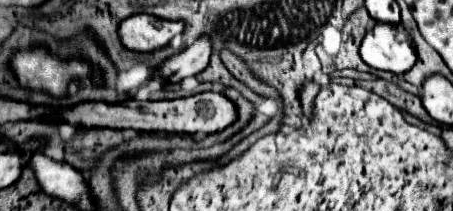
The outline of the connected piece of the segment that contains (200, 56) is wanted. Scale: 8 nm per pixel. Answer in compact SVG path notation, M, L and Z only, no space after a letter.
M202 35L182 53L170 57L158 71L166 81L178 83L186 77L192 77L204 71L210 63L210 55L212 55L212 39L208 39L208 35Z

